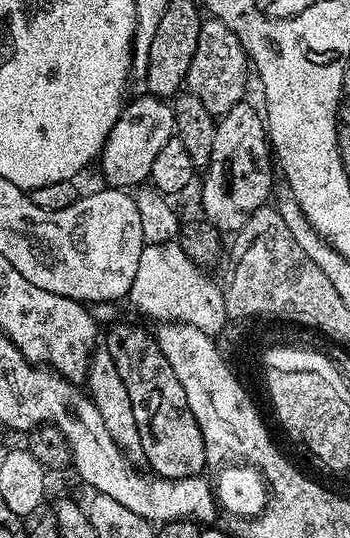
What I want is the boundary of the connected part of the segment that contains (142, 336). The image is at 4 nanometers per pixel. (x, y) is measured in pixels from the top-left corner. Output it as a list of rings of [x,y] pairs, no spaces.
[[[139,326],[110,327],[105,349],[113,356],[117,364],[117,373],[125,380],[125,389],[129,391],[129,400],[133,404],[133,417],[137,419],[137,428],[141,432],[141,448],[146,465],[151,465],[156,475],[161,478],[197,478],[204,473],[205,440],[193,412],[189,412],[189,400],[185,400],[169,360],[155,343],[154,337]]]

